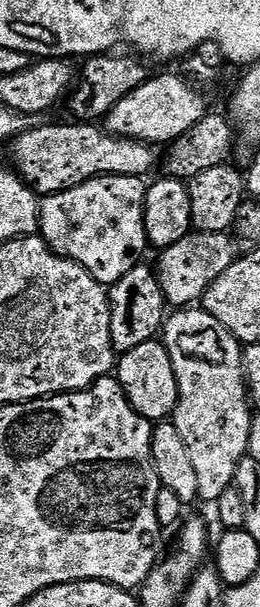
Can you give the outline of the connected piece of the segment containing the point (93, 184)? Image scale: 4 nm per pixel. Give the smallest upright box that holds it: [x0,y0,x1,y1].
[38,177,148,285]

